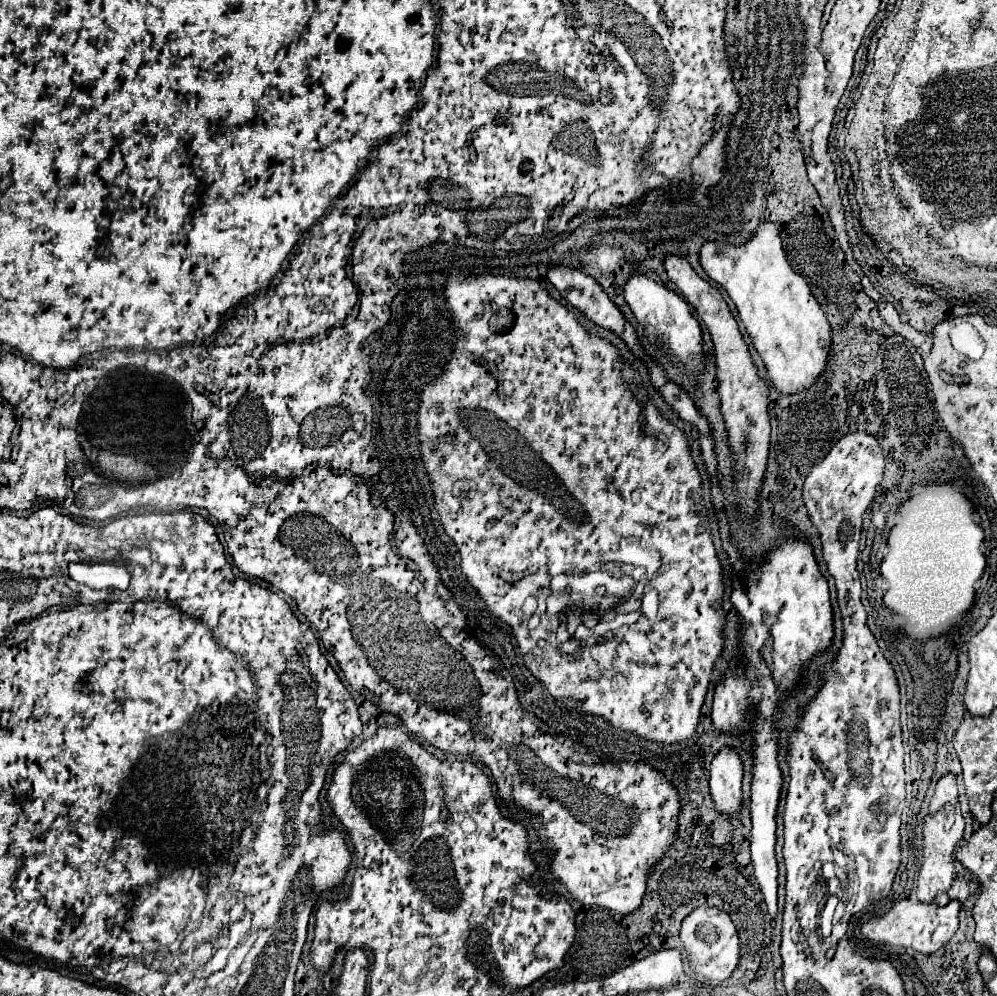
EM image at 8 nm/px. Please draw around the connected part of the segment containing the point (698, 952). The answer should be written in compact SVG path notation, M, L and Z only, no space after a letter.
M700 906L692 910L680 926L680 940L686 946L686 954L690 960L690 968L694 974L700 974L710 980L726 980L740 958L740 940L730 916L718 908Z

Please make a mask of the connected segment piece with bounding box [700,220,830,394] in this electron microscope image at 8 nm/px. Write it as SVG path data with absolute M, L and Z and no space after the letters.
M760 220L750 238L740 246L706 240L700 248L700 264L736 304L774 386L782 394L794 394L808 388L826 368L830 352L830 324L806 280L792 270L776 224Z

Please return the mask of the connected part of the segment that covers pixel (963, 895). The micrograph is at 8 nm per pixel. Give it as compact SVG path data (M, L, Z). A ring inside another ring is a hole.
M956 878L954 884L952 884L952 890L950 890L948 894L950 894L950 898L958 898L958 900L964 904L964 902L968 900L968 896L970 896L968 880L964 880L964 878Z

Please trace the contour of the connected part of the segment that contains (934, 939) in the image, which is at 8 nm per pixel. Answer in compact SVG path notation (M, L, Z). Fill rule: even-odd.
M902 900L894 904L884 916L872 918L862 926L862 934L866 940L876 942L876 944L890 944L890 946L902 946L902 948L912 948L922 954L934 954L946 942L954 936L958 930L958 912L960 912L960 902L952 900L948 906L936 906L936 904L920 904L912 900Z

